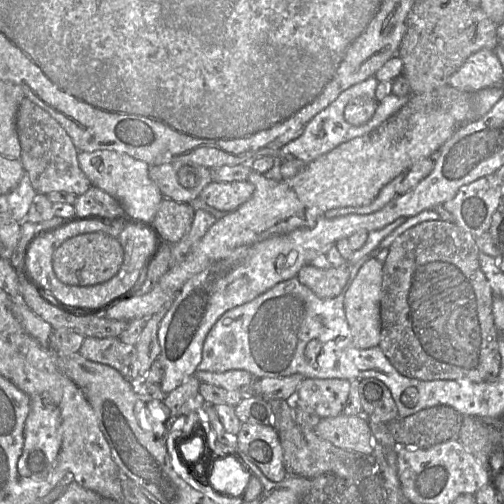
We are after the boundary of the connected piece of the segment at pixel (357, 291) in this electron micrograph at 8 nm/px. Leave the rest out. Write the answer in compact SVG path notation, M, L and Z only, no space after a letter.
M368 256L344 295L344 310L352 335L352 343L360 349L375 347L380 341L380 296L382 277L382 264L376 258Z

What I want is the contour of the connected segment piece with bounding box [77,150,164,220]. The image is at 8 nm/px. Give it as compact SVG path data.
M111 150L79 151L77 159L91 185L113 196L120 203L126 215L154 220L164 196L150 179L150 166L146 162Z

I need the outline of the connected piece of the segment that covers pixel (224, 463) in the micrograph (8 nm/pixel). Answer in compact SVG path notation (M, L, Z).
M235 457L215 458L210 465L209 481L221 493L239 495L250 479L250 471Z

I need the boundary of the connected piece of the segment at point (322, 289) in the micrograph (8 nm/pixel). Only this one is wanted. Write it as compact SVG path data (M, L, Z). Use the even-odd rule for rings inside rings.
M308 264L299 270L296 277L319 298L328 299L342 292L349 276L349 265L321 269Z

